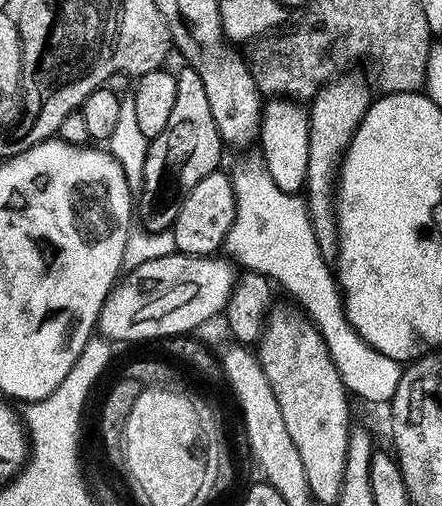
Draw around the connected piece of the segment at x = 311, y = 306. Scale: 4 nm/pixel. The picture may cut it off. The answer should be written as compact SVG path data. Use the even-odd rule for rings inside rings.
M249 160L230 171L231 185L234 188L235 218L229 234L226 235L224 253L230 258L241 262L244 269L261 273L263 276L285 286L291 297L310 316L312 324L322 334L330 357L341 374L343 385L355 397L363 398L373 404L386 405L395 396L397 386L400 384L404 367L400 361L381 354L376 348L369 346L347 320L343 309L342 293L339 291L338 281L333 270L327 266L328 261L321 254L317 244L316 235L313 234L311 218L308 214L306 199L293 192L283 192L273 182L272 176L260 161Z

